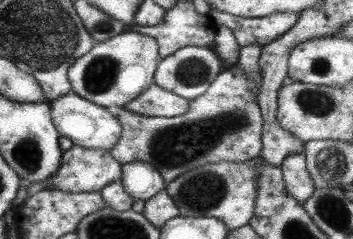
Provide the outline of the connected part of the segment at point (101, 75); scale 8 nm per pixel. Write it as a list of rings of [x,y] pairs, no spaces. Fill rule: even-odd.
[[[124,31],[117,36],[97,43],[78,57],[67,70],[71,92],[98,106],[124,106],[137,98],[145,88],[153,84],[153,76],[160,59],[156,42],[147,35]]]

